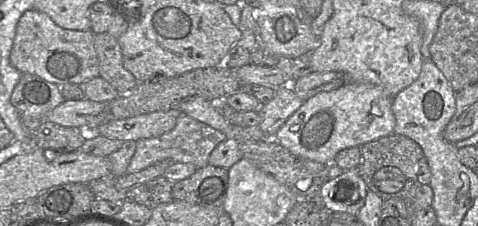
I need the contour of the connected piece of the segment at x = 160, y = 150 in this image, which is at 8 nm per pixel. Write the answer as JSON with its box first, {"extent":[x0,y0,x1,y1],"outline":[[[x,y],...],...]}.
{"extent":[127,114,226,173],"outline":[[[180,114],[171,131],[159,137],[136,141],[136,151],[128,165],[127,173],[139,172],[163,160],[193,164],[197,169],[202,168],[208,165],[210,154],[215,147],[226,139],[224,133],[185,114]]]}

